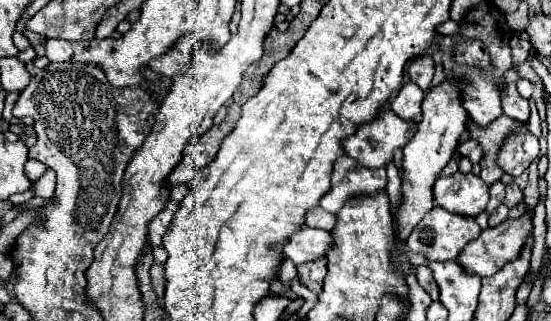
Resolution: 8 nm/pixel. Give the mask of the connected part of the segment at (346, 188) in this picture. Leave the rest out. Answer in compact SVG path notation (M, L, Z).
M343 155L339 161L335 161L331 189L321 197L319 205L329 213L337 213L349 197L373 195L379 189L385 189L385 185L385 169L367 169L355 159Z

